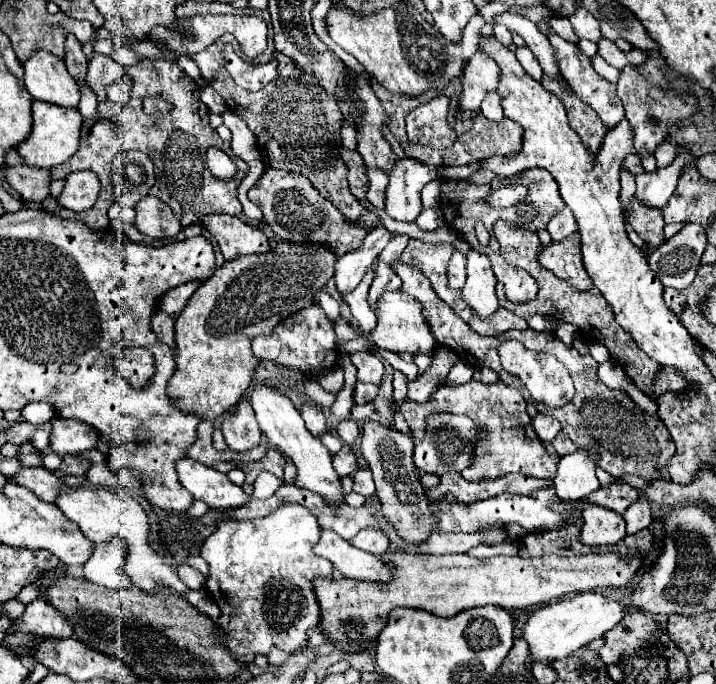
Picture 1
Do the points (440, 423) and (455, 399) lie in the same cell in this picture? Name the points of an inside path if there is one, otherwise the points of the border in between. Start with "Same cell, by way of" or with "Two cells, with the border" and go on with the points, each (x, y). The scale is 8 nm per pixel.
Two cells, with the border (418, 441), (425, 437), (428, 419), (433, 414), (447, 413), (467, 416), (467, 418), (473, 420), (475, 426), (479, 429)

